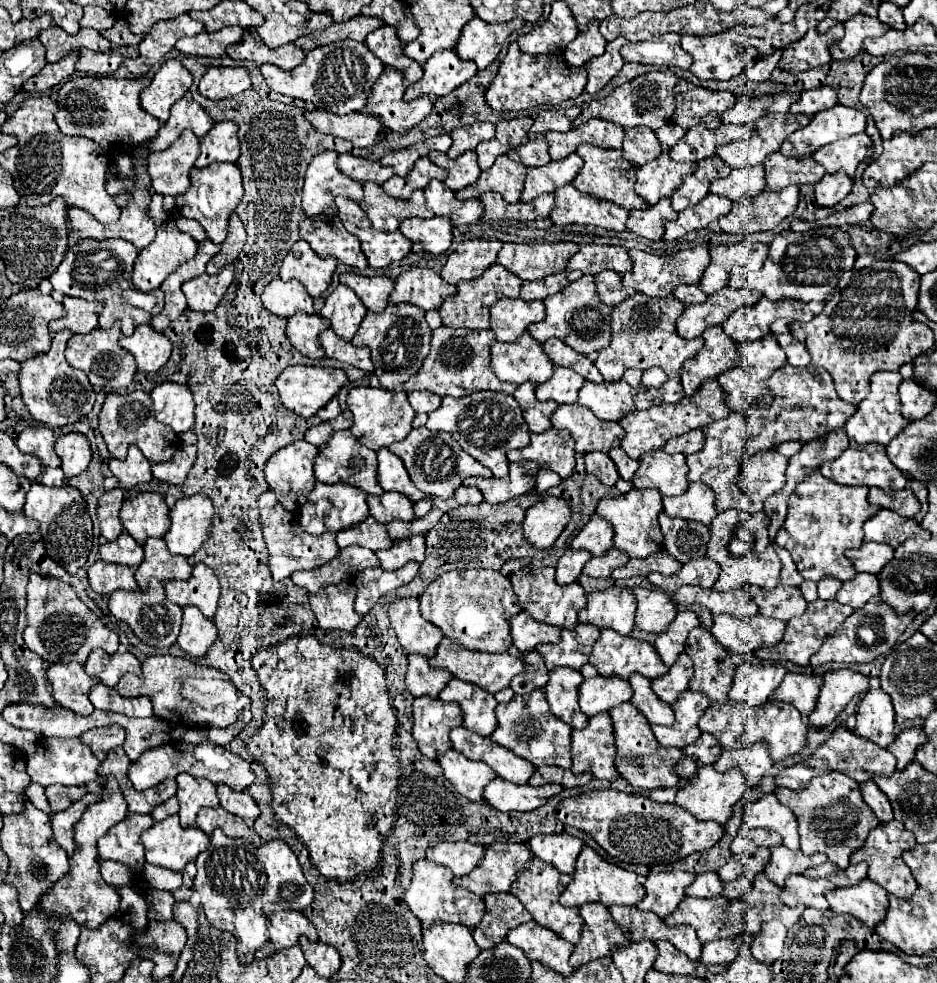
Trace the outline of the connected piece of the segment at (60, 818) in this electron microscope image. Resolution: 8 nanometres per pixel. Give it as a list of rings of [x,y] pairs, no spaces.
[[[86,794],[82,800],[74,802],[70,808],[56,812],[56,816],[52,816],[52,830],[54,830],[54,838],[56,842],[70,854],[72,846],[76,846],[72,842],[72,826],[76,824],[76,820],[80,820],[80,814],[86,810],[88,804],[100,800],[100,796],[96,794]]]

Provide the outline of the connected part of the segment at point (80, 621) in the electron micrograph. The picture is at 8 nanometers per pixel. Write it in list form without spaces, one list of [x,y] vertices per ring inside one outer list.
[[[30,574],[26,586],[28,604],[26,604],[26,630],[24,642],[36,652],[44,662],[78,662],[84,664],[90,650],[102,648],[106,654],[116,654],[120,640],[114,630],[110,630],[74,592],[74,588],[58,578],[48,578],[40,574]]]

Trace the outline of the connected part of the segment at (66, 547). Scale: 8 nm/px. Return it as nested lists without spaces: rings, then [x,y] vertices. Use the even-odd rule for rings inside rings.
[[[32,482],[32,488],[26,494],[24,514],[40,522],[40,534],[44,538],[46,554],[62,568],[66,568],[66,572],[76,574],[76,570],[86,564],[86,558],[92,548],[92,520],[78,488],[68,484],[56,488]]]

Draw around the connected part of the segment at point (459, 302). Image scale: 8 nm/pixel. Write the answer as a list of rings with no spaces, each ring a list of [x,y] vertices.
[[[492,264],[486,268],[486,272],[480,278],[474,280],[462,280],[456,284],[458,294],[452,298],[446,298],[442,302],[442,306],[438,308],[444,326],[450,328],[470,328],[470,330],[486,330],[490,328],[490,306],[502,298],[502,296],[510,296],[510,298],[518,298],[520,288],[522,288],[522,280],[512,274],[510,270],[506,270],[500,264]]]

